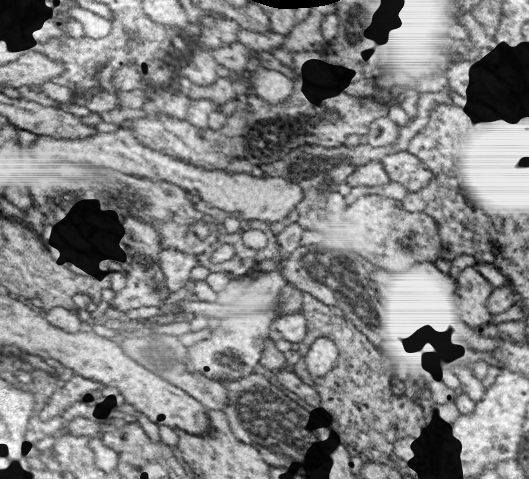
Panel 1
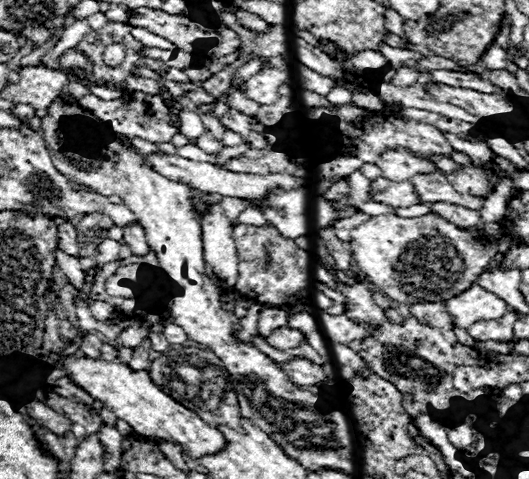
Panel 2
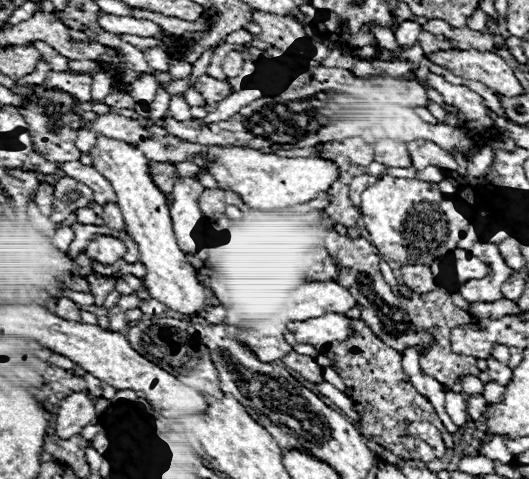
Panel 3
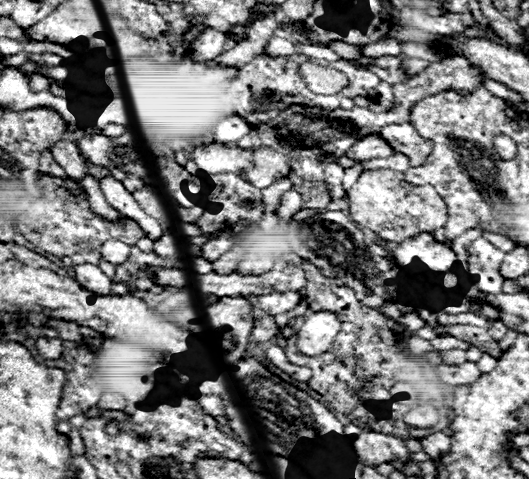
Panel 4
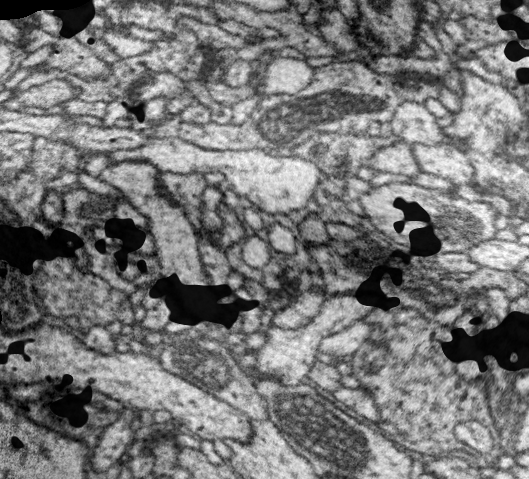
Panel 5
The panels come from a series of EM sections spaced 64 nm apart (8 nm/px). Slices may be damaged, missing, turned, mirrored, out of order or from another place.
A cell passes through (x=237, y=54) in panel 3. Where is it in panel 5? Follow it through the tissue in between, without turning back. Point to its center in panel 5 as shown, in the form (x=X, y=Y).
(x=237, y=75)

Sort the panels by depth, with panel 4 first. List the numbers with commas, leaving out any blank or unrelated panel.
4, 1, 5, 3, 2

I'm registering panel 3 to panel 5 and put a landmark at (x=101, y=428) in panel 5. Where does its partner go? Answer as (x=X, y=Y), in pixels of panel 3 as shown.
(x=68, y=392)

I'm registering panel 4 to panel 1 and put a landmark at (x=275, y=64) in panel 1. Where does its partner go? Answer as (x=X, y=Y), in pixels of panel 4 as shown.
(x=273, y=29)

